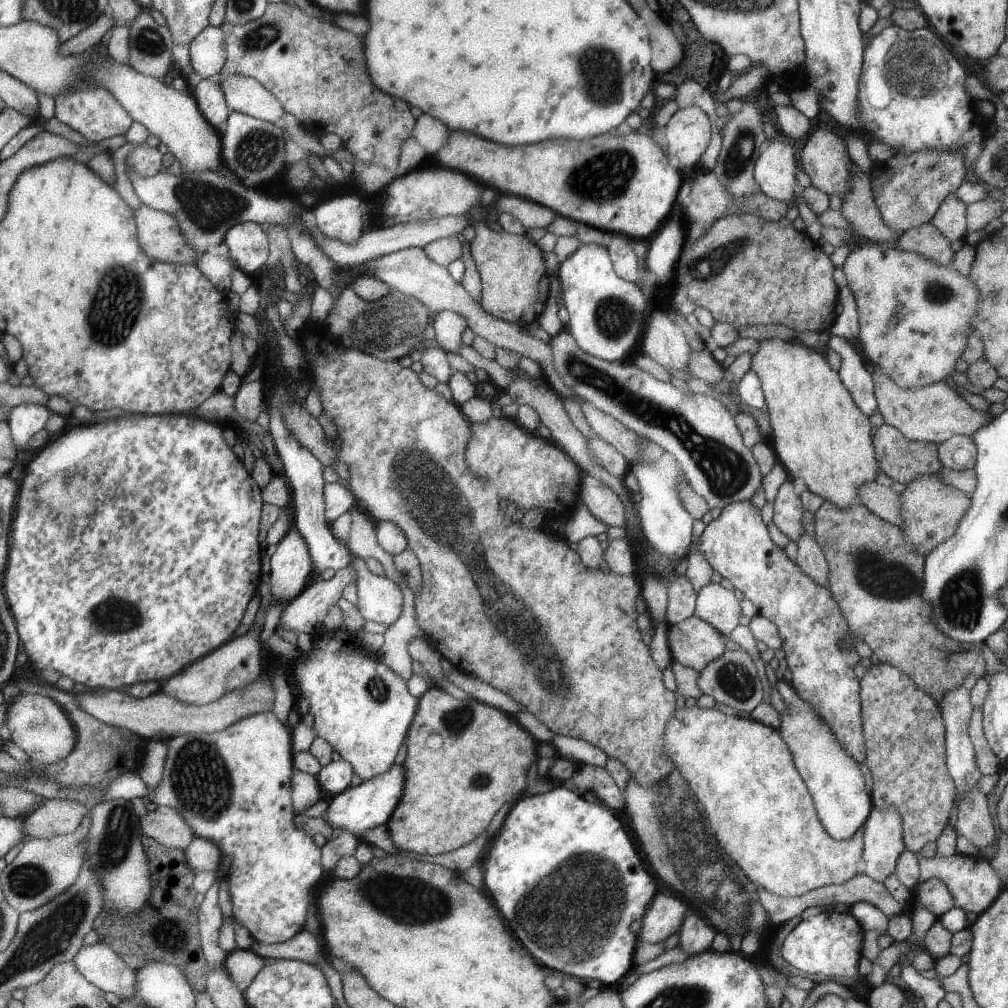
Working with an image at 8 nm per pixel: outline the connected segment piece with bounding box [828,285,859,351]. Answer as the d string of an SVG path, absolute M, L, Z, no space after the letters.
M849 286L840 287L840 304L843 306L842 313L838 318L836 318L836 321L830 328L828 328L828 332L830 335L839 335L842 336L842 338L846 338L854 348L857 348L859 351L859 347L857 346L858 341L858 312L856 310L856 304L854 296L852 295L852 292L850 291Z

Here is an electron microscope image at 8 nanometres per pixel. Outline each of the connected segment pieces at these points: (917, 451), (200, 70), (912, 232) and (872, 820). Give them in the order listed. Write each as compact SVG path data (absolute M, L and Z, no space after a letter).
M888 424L874 428L875 452L879 458L880 469L893 481L908 486L924 474L938 474L943 466L938 458L938 445L932 442L919 442L906 438L900 430Z
M206 26L191 43L191 62L197 76L212 79L224 67L227 51L221 27Z
M927 223L906 230L894 246L899 250L922 254L924 258L934 260L936 264L950 267L955 255L951 244L952 242L936 226Z
M892 806L886 810L872 808L867 822L864 822L863 857L861 858L861 873L870 876L878 883L884 883L890 874L895 873L895 867L900 854L905 850L903 842L902 818L898 810Z

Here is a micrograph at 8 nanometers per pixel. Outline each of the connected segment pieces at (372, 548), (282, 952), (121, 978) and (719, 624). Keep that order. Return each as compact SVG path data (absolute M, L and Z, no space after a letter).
M356 506L349 512L352 514L352 528L345 546L349 549L352 557L359 557L360 559L375 558L382 563L385 576L395 584L402 585L400 572L394 566L394 557L378 545L376 523L368 518L364 512L358 512Z
M306 930L296 934L291 941L272 945L254 941L248 949L262 958L300 960L312 965L321 955L327 957L323 946L318 945L316 938Z
M106 942L85 946L75 958L80 972L107 993L132 1000L136 992L136 970L128 968L126 960Z
M709 583L700 588L695 603L695 616L714 626L721 634L731 634L740 625L740 602L721 584Z

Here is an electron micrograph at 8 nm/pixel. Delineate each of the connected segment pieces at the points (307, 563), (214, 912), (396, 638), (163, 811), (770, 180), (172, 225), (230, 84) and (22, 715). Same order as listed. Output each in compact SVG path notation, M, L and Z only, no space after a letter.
M292 528L278 542L271 557L270 590L274 601L292 601L308 586L312 572L311 554L300 532Z
M214 880L212 886L204 894L205 898L199 905L198 927L200 928L200 947L210 966L215 967L224 963L227 952L218 943L222 926L222 911L218 903L219 880Z
M410 605L405 607L400 614L400 618L396 620L390 627L385 627L383 631L384 644L380 648L377 655L384 660L396 672L400 674L404 680L412 676L413 659L408 653L408 644L414 638L422 638L427 640L426 634L420 630L418 620L416 620L416 612Z
M159 806L140 819L144 836L152 837L168 848L186 850L188 844L194 840L193 828L180 818L174 808Z
M782 140L767 144L754 166L754 180L769 198L788 202L794 198L796 186L796 154Z
M143 204L135 215L140 247L148 256L161 262L196 265L198 256L188 248L174 217Z
M232 74L220 80L226 105L231 111L278 124L286 112L283 104L263 83L252 77Z
M20 692L20 697L15 697L10 703L7 712L8 727L12 733L12 741L26 751L26 754L36 763L55 764L64 758L69 758L76 751L79 742L79 732L69 712L56 700L42 696L42 694L26 694Z

